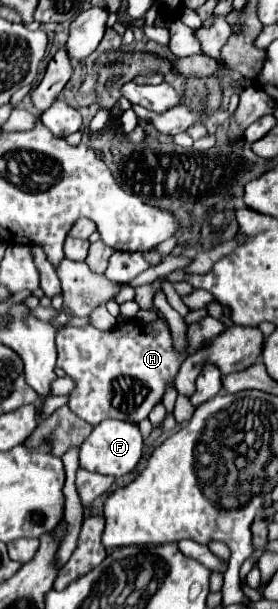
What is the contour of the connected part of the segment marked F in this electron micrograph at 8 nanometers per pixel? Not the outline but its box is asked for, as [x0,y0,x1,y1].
[80,419,144,477]

